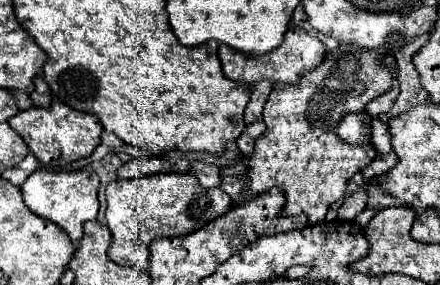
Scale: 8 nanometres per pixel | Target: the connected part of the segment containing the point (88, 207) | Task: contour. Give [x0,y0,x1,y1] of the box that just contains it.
[21,169,99,241]

